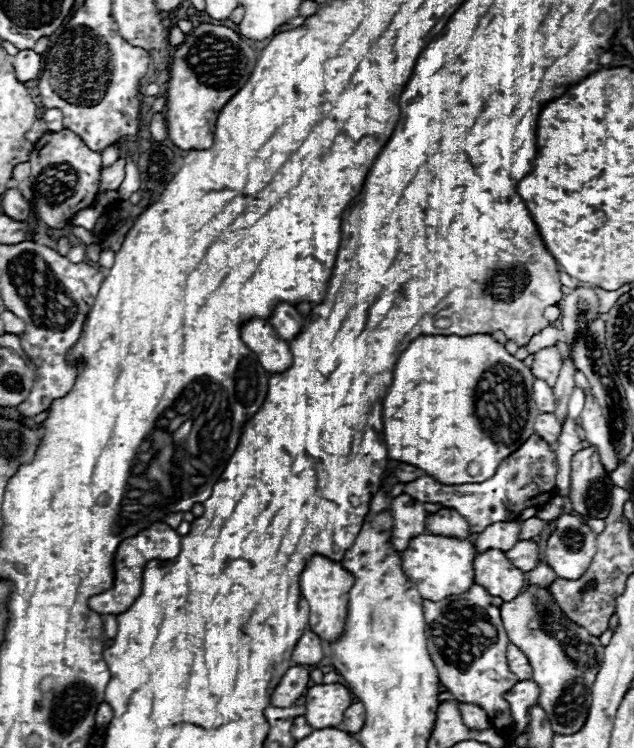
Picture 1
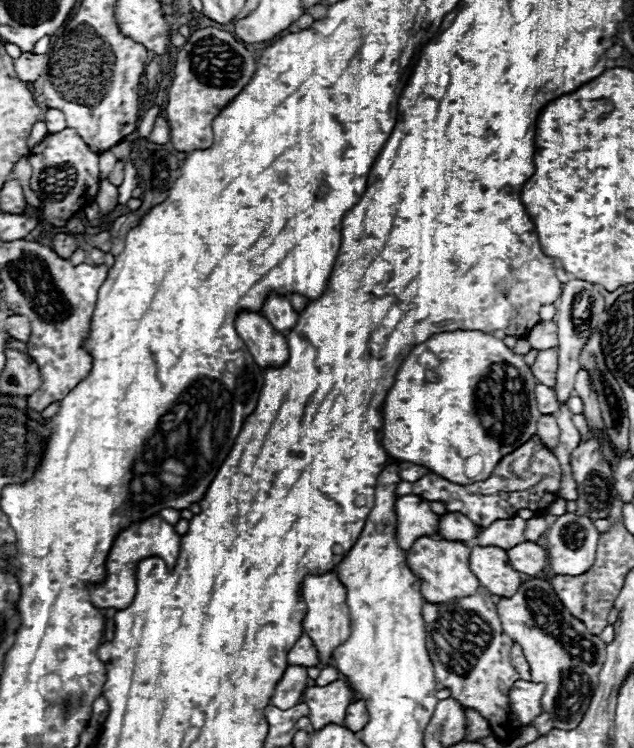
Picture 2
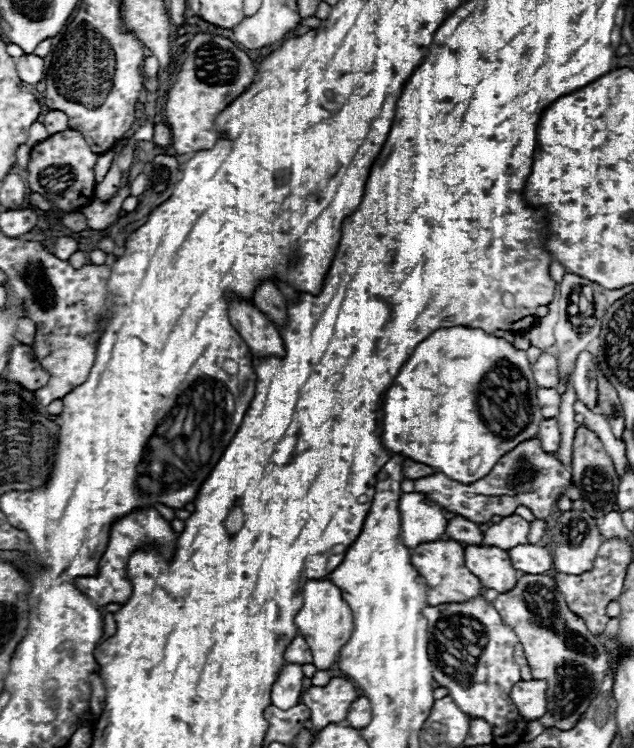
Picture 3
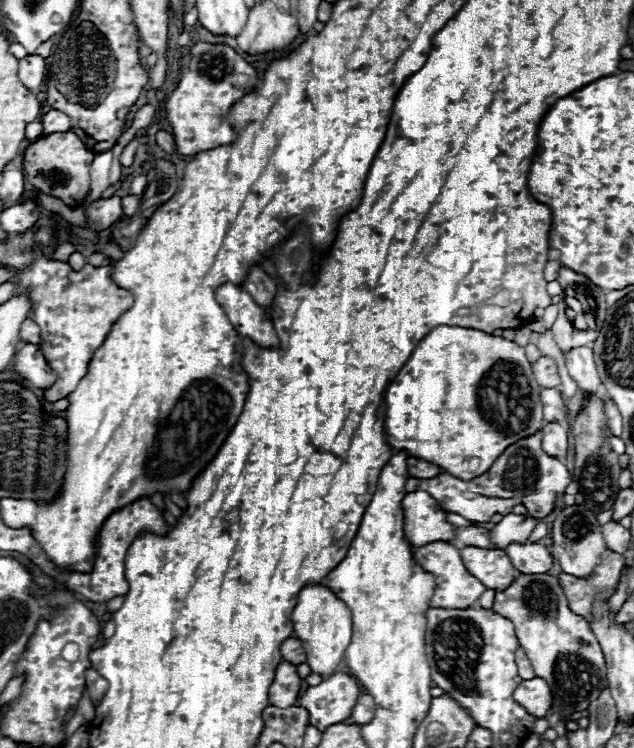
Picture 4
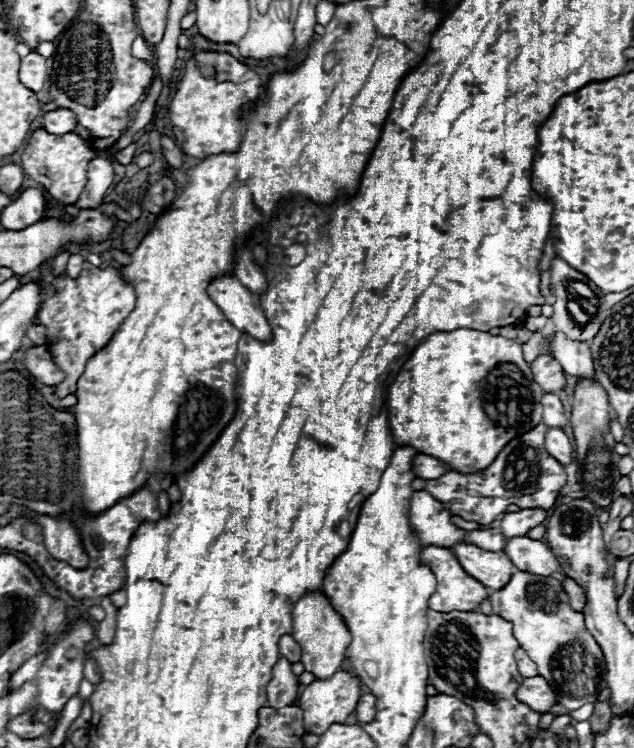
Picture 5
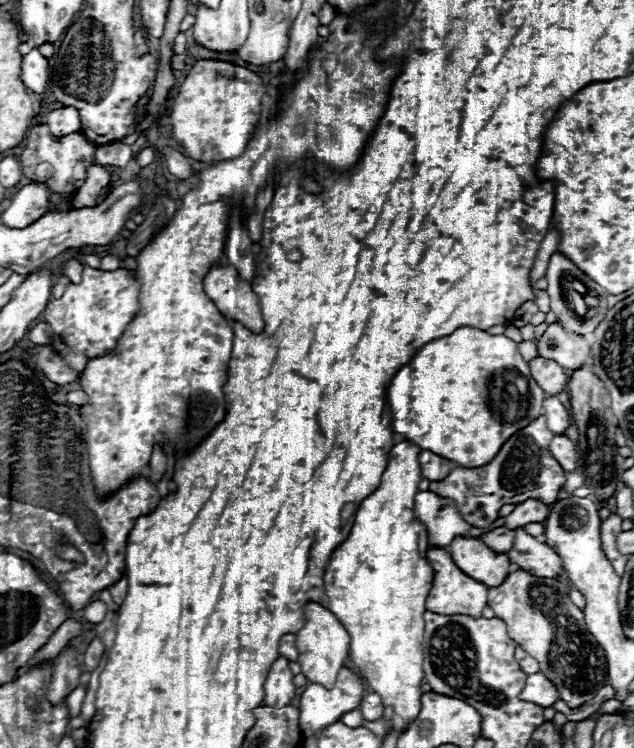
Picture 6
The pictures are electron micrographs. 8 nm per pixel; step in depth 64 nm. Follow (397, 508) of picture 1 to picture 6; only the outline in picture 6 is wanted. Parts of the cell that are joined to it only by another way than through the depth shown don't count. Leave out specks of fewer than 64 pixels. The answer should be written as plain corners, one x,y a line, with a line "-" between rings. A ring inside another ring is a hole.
428,490
414,496
414,516
424,524
432,546
448,546
456,536
466,536
470,530
452,500
434,496

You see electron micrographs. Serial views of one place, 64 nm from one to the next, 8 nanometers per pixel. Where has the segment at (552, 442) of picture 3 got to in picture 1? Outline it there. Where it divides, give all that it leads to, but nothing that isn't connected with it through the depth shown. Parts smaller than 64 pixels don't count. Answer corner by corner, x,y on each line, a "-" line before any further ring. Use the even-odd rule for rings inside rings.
544,412
540,416
536,416
534,420
534,430
540,438
544,438
548,444
554,444
558,440
558,434
560,434
560,424
556,420
554,414
550,412

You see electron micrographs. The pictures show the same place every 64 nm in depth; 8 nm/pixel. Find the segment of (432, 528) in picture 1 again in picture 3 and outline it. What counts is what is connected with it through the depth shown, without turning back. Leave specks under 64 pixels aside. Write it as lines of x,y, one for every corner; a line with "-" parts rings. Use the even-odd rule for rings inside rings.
454,516
452,520
448,520
444,538
456,540
460,544
478,544
478,546
482,544
482,532
480,532
478,524
466,520
464,516

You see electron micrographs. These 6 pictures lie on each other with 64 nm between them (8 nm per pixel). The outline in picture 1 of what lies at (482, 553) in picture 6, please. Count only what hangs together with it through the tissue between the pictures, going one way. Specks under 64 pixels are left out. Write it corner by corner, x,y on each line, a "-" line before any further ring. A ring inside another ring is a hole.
488,550
476,556
474,576
480,586
502,600
514,600
524,588
524,572
514,568
500,550

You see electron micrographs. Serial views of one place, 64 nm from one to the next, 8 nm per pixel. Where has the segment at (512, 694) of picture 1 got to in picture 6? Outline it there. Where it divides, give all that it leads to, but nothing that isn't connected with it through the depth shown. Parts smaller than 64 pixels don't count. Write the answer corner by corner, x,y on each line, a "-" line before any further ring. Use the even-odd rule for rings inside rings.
530,674
526,678
526,688
520,692
522,700
538,704
542,708
552,706
558,700
558,692
554,688
554,684
544,676
544,674

